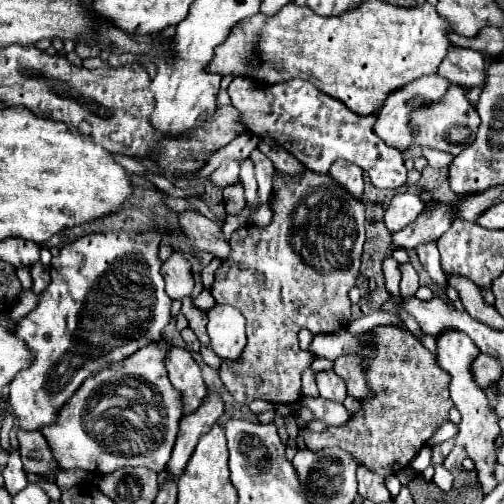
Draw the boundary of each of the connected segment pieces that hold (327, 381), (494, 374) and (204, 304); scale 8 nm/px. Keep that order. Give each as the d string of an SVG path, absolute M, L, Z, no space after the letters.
M319 372L317 374L317 386L319 386L319 394L327 400L333 402L343 402L347 398L347 390L345 390L345 382L333 372Z
M479 354L473 360L471 372L473 372L473 380L475 380L475 384L479 384L479 388L485 388L491 380L497 380L503 374L499 362L487 354Z
M207 288L199 296L195 296L193 302L195 302L197 308L203 308L203 310L209 310L209 308L215 306L215 298L211 296L211 290L207 290Z

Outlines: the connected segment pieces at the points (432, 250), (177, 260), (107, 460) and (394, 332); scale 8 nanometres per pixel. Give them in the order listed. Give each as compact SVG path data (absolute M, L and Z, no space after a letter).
M421 244L415 250L419 254L419 260L421 260L423 268L429 272L433 284L439 288L439 296L445 300L445 304L449 304L451 308L455 308L453 300L447 298L447 286L449 284L447 284L447 276L443 276L443 268L439 264L439 250L437 250L437 246L435 244Z
M173 252L161 266L161 274L165 278L165 292L173 300L181 300L185 296L191 296L193 292L193 274L191 274L191 262L181 254Z
M162 336L157 342L151 342L143 350L129 356L127 360L111 364L83 382L77 394L61 408L57 422L43 428L53 458L59 462L61 468L81 468L99 474L109 474L125 466L145 466L157 474L167 468L167 460L171 458L177 440L179 422L183 418L183 400L179 402L179 392L171 388L165 368L165 355L171 346L173 343Z
M375 326L361 338L343 328L333 334L317 334L309 350L323 358L333 358L333 354L359 356L371 390L371 396L361 402L361 410L347 424L323 432L305 432L303 438L309 450L339 446L365 468L387 478L403 470L439 426L449 420L449 410L453 408L449 398L451 376L435 366L435 356L407 328Z

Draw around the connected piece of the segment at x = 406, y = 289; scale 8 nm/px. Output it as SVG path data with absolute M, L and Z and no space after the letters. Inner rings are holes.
M405 262L405 264L399 264L399 270L401 270L401 296L413 296L419 288L419 278L417 278L417 272L413 270L411 262Z

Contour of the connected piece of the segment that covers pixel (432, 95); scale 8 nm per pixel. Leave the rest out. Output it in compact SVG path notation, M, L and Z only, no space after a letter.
M437 74L421 76L419 80L397 88L387 96L385 106L379 112L379 118L375 122L375 134L389 146L397 150L407 150L409 146L413 146L413 138L407 128L411 110L421 104L437 102L441 96L445 96L447 88L449 82Z

